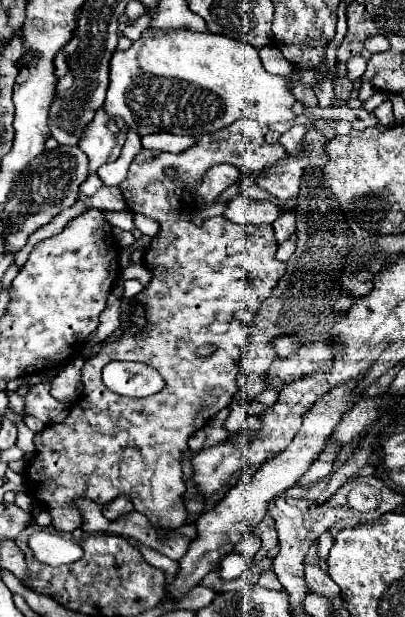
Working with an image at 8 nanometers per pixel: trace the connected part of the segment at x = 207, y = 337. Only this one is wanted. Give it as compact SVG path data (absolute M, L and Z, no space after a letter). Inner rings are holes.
M238 119L238 121L234 121L234 123L232 123L230 127L226 127L226 129L214 131L214 133L210 133L210 135L202 135L202 137L198 139L196 145L192 145L190 149L186 149L186 151L182 151L182 153L178 153L178 155L142 149L142 151L132 159L126 179L118 185L120 191L122 191L122 197L124 197L124 201L126 201L126 205L128 205L130 211L148 215L148 217L152 217L152 219L156 219L156 221L160 223L160 233L158 233L158 235L154 237L154 241L150 243L148 253L144 253L146 267L152 271L152 281L150 281L150 285L148 285L146 291L142 291L140 295L136 295L136 297L130 299L130 301L132 301L132 325L126 329L126 333L120 337L120 341L116 341L116 343L104 343L104 347L100 349L100 353L98 353L96 357L86 359L86 365L82 367L84 395L82 395L82 399L76 401L76 405L70 409L66 421L54 423L54 425L46 425L40 433L34 435L36 455L34 455L34 459L30 461L30 465L28 465L28 469L26 469L26 485L28 485L28 491L34 495L34 499L36 499L40 505L45 505L46 511L48 511L50 517L52 517L52 525L58 526L58 531L69 530L71 532L82 525L82 515L80 515L78 507L74 505L74 499L78 499L78 497L94 499L94 503L106 505L108 500L116 499L118 495L128 495L128 497L134 501L136 511L140 511L142 515L146 515L146 517L148 517L154 525L158 525L158 527L176 529L176 527L182 527L182 525L186 523L186 517L188 517L188 511L186 511L186 507L184 507L186 485L184 485L184 481L182 481L182 463L180 463L180 459L182 459L184 451L188 449L188 439L190 439L190 435L192 435L194 431L198 431L200 427L208 425L208 421L210 421L220 409L228 407L230 401L232 401L232 397L234 397L234 393L238 391L238 389L236 389L238 361L240 361L242 349L246 349L246 343L244 343L246 337L244 337L244 325L242 325L240 321L236 321L232 313L234 313L234 311L240 311L240 309L248 309L248 311L256 313L258 307L260 307L260 303L272 295L276 283L278 283L280 277L286 273L286 263L280 263L280 261L274 257L278 244L274 238L274 229L272 225L262 225L262 227L257 227L255 225L238 225L238 223L234 223L234 221L226 221L224 217L212 217L212 219L204 221L200 227L196 227L196 225L192 223L192 219L190 219L190 213L186 212L190 212L189 206L194 205L194 191L196 191L196 187L198 187L198 181L202 181L204 173L206 173L212 165L216 165L216 163L232 163L232 165L236 165L236 169L244 169L244 171L250 171L250 173L258 173L258 171L262 171L266 165L270 165L270 161L278 161L278 157L284 157L284 155L286 155L286 149L284 149L282 145L268 145L268 143L264 141L266 131L268 131L268 127L262 125L262 123L258 123L258 121ZM166 167L176 167L178 177L176 177L176 179L166 179ZM206 343L214 343L214 345L218 347L216 353L210 355L210 357L206 357L206 359L196 357L196 349L198 349L200 345L206 345ZM110 361L140 361L140 363L146 363L146 365L150 365L152 369L156 369L156 371L162 375L162 379L166 381L166 387L164 387L160 393L144 398L117 395L110 391L110 389L102 383L102 379L100 379L102 367L104 367L106 363L110 363Z

